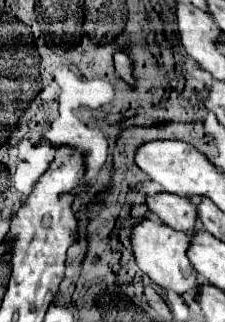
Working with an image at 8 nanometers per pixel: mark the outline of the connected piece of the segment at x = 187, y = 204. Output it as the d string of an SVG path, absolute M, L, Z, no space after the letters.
M160 193L146 197L146 205L152 215L162 219L168 227L182 231L182 233L192 233L198 223L198 213L196 205L190 199L170 195L170 193Z

